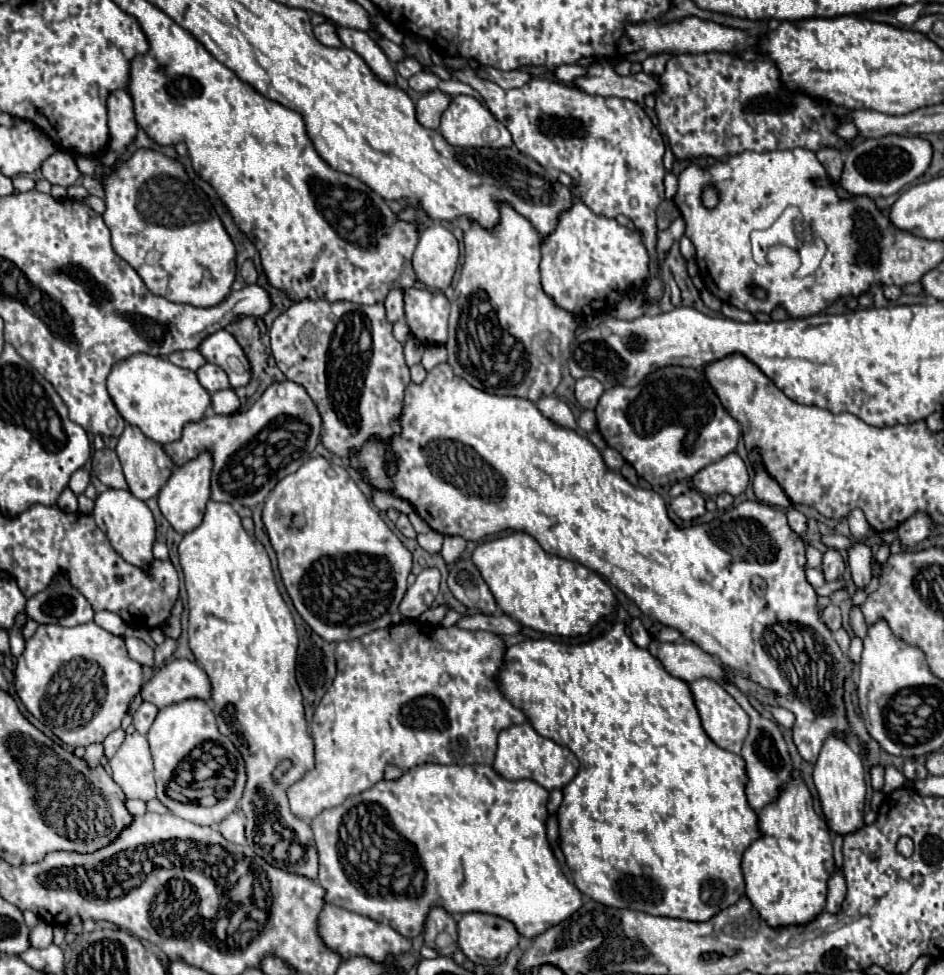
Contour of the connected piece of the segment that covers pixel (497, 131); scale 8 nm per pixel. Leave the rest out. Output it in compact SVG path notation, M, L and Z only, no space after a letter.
M453 96L447 110L443 112L441 116L441 126L439 126L439 132L443 134L443 138L451 144L451 146L459 146L459 148L509 148L513 142L511 142L511 134L507 132L507 128L495 120L495 116L485 108L481 106L475 98L471 96Z

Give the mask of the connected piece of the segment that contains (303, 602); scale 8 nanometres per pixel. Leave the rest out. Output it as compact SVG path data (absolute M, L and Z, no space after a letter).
M323 456L279 480L263 506L283 584L301 618L327 642L389 628L411 572L411 552L387 528L347 468Z

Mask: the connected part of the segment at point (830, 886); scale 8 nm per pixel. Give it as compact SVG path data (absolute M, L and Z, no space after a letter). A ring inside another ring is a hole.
M835 868L829 882L827 882L827 912L835 914L841 906L845 898L845 876L843 876L843 870L841 868Z

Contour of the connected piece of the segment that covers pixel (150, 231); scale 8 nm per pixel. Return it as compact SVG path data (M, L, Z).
M111 148L99 156L81 156L77 162L79 170L91 176L95 176L95 164L105 164L101 174L101 186L105 190L103 220L111 230L113 250L137 270L147 288L171 302L183 302L201 308L223 302L229 296L231 284L235 280L235 246L211 200L199 186L193 184L183 164L149 148L135 150L133 156L121 164Z

